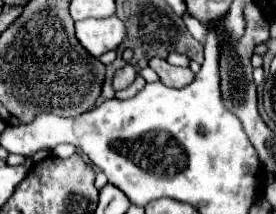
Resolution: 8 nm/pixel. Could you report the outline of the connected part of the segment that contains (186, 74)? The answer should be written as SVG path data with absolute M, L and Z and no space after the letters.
M160 57L150 59L150 67L160 75L160 81L164 85L176 87L176 89L186 87L188 83L192 83L192 77L194 77L192 69L188 69L188 67L186 69L184 67L172 67L168 61L164 61Z

